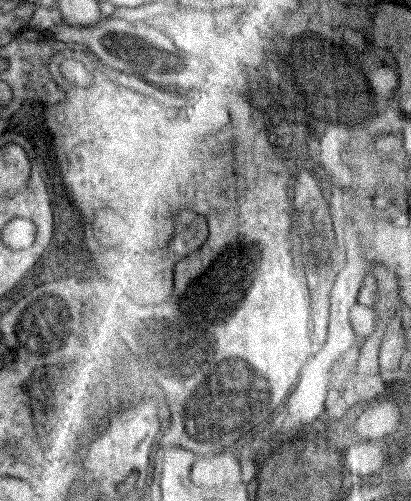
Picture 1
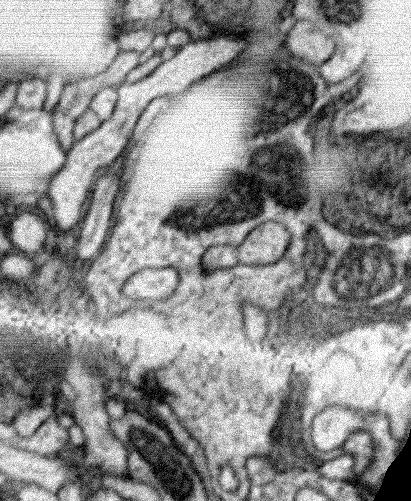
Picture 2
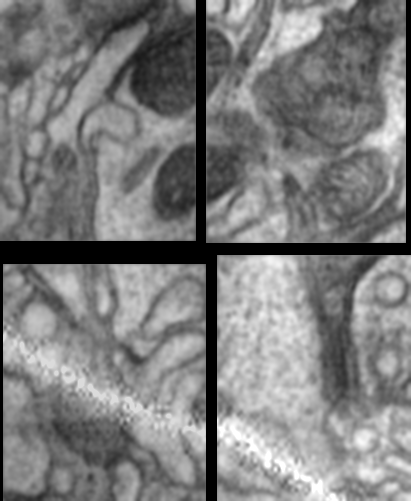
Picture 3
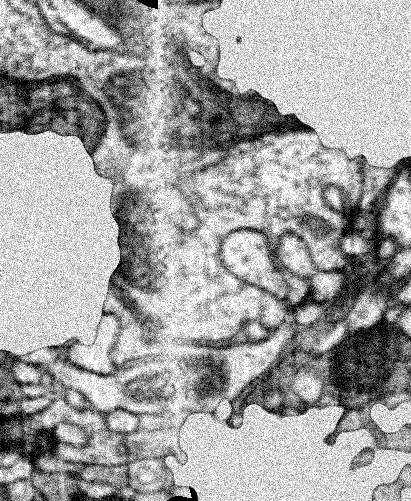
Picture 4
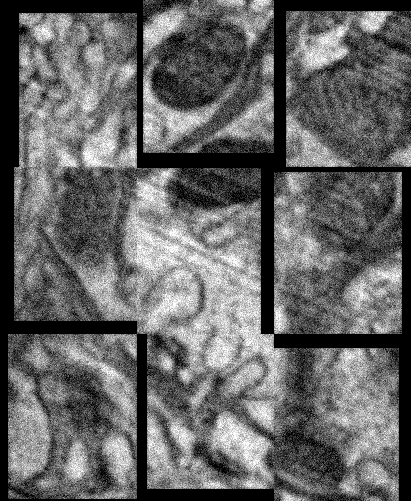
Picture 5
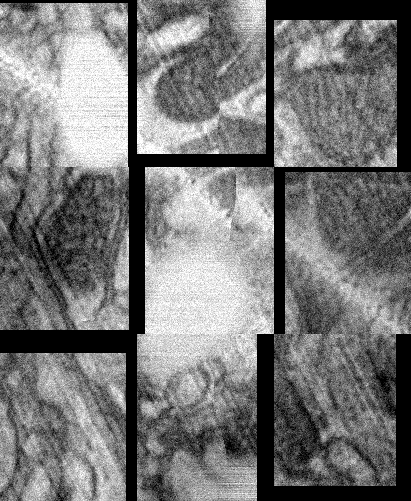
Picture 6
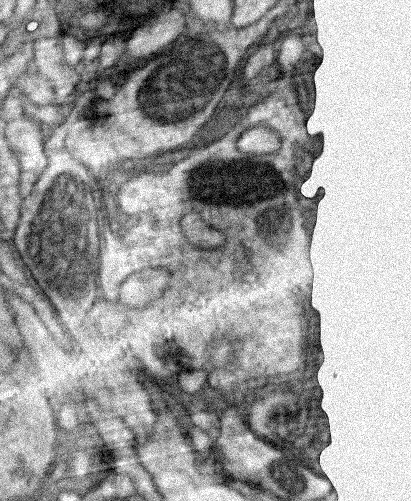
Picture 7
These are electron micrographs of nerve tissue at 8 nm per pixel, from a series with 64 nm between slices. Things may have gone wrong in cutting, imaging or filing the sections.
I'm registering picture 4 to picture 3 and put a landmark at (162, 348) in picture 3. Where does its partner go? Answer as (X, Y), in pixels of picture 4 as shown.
(295, 273)

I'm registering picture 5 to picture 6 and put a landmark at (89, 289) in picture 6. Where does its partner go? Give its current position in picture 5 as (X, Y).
(103, 270)

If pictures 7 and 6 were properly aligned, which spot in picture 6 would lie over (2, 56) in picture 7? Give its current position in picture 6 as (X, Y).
(29, 43)

